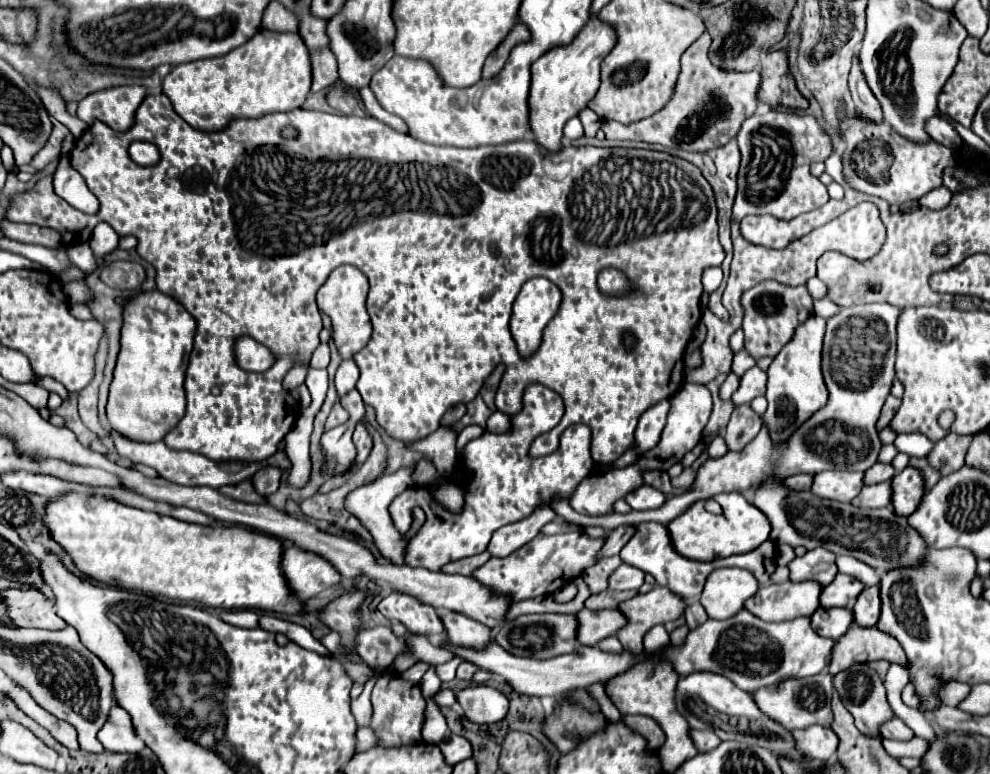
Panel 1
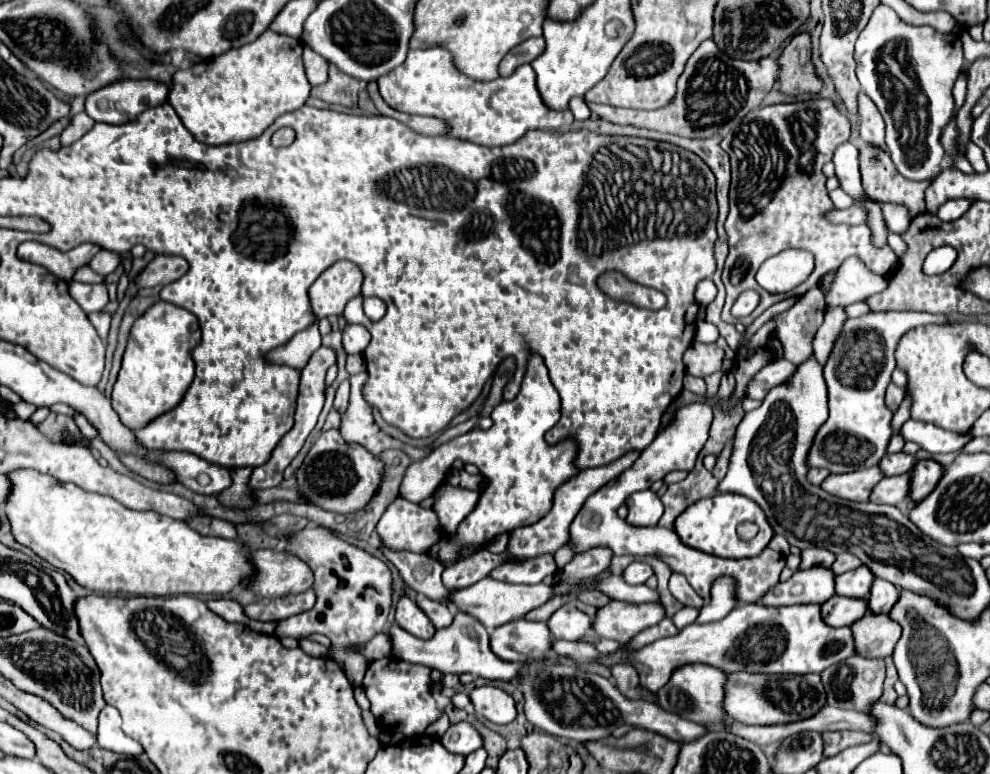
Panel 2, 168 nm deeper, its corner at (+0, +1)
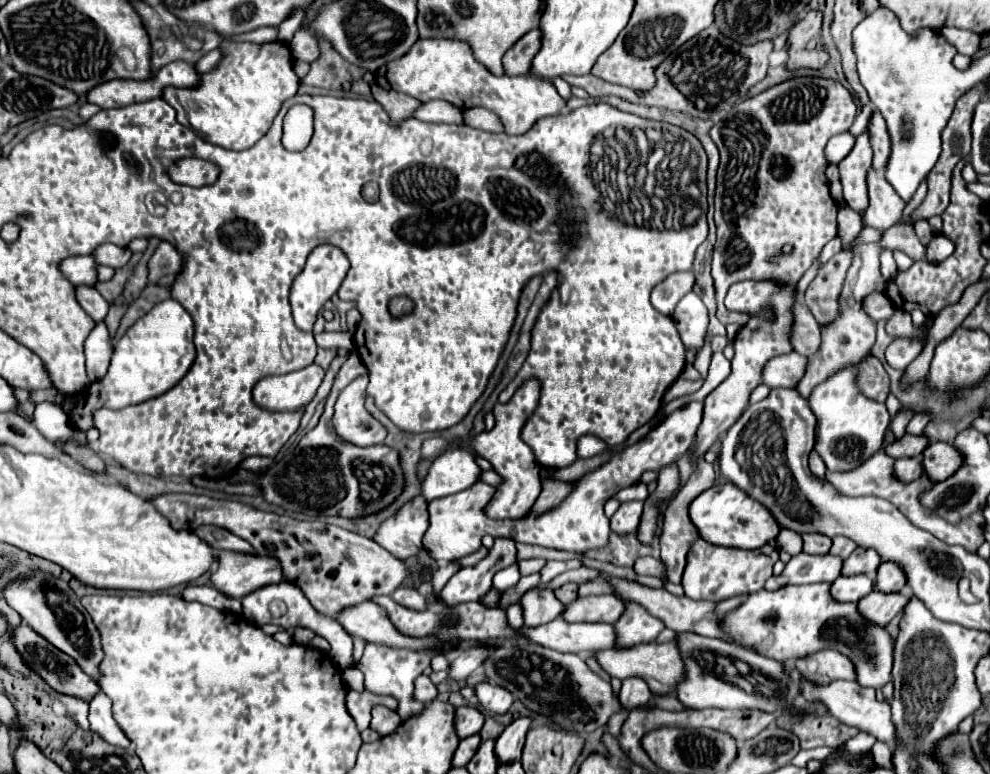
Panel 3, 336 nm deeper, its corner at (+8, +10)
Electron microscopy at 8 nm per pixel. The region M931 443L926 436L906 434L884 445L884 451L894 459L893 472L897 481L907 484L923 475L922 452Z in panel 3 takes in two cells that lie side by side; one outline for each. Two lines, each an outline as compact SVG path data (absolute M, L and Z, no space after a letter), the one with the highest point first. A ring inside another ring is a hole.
M906 434L884 445L884 451L891 459L922 457L922 452L931 443L926 436Z
M922 457L899 458L898 460L894 460L892 470L895 479L904 484L918 480L923 475L921 462Z

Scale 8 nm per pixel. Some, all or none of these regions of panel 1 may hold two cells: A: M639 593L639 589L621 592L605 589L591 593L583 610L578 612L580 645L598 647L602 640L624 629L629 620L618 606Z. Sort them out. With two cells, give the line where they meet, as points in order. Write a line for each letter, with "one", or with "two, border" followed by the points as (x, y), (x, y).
A: two, border (584, 607), (590, 609), (617, 607)

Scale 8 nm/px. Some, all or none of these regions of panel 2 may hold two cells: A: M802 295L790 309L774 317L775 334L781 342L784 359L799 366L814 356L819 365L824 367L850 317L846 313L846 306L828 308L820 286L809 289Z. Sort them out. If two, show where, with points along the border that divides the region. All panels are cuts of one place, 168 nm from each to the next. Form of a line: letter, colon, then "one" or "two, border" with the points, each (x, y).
A: two, border (828, 308), (824, 312), (822, 323), (814, 336), (814, 355)

